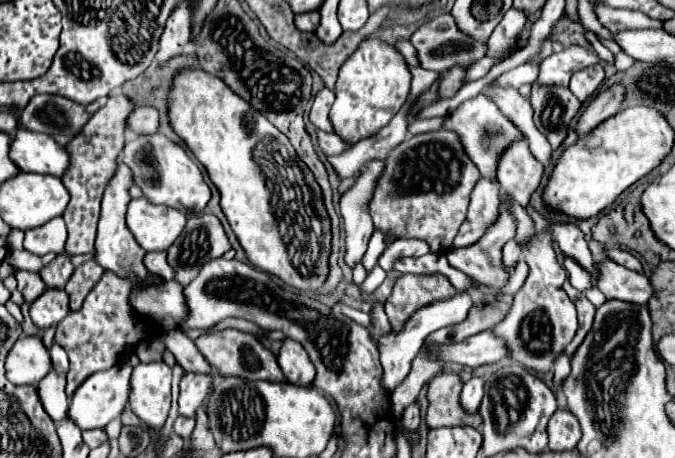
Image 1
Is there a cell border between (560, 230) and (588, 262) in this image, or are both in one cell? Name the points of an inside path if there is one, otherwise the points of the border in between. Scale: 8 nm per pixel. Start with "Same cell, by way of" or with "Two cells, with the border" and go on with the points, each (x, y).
Same cell, by way of (574, 251)

